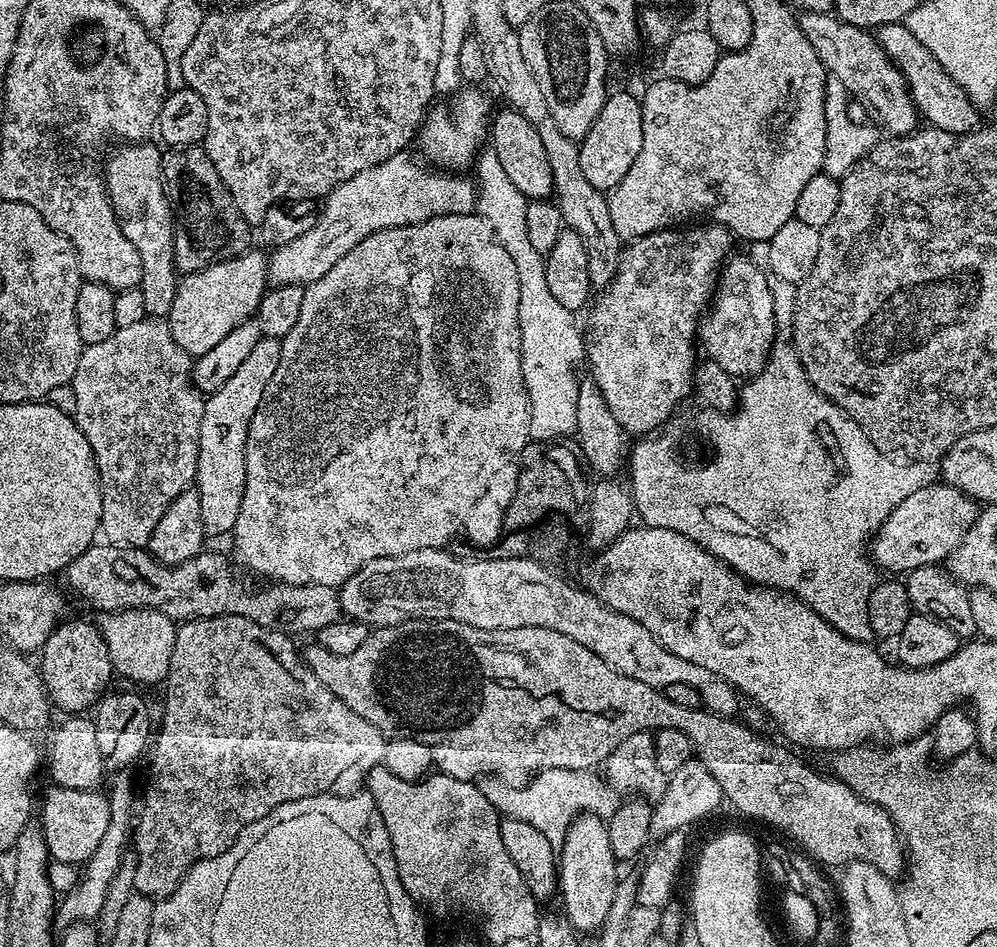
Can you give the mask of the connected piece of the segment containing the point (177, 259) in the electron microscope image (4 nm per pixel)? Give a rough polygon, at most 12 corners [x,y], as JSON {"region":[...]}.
{"region":[[203,147],[168,148],[172,263],[197,272],[249,247]]}

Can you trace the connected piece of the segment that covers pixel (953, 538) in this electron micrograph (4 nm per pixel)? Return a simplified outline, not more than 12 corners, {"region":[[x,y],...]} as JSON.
{"region":[[943,482],[898,502],[870,541],[888,574],[939,565],[977,501]]}

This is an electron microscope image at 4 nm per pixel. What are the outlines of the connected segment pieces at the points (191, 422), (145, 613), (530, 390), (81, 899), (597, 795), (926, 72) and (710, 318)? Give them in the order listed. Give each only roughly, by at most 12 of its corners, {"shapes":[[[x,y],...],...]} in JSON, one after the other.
{"shapes":[[[156,318],[81,351],[100,532],[144,548],[193,487],[205,397]],[[156,608],[101,615],[112,671],[167,681],[177,630]],[[497,152],[474,162],[475,211],[518,274],[528,434],[576,435],[586,336],[550,294],[528,198]],[[120,780],[107,793],[110,826],[74,890],[59,901],[64,922],[92,922],[106,902],[138,808]],[[542,770],[525,788],[481,779],[501,817],[556,850],[581,814],[609,807],[592,770]],[[907,23],[878,29],[917,112],[931,127],[970,132],[972,99]],[[729,255],[698,344],[733,378],[776,340],[769,273]]]}

